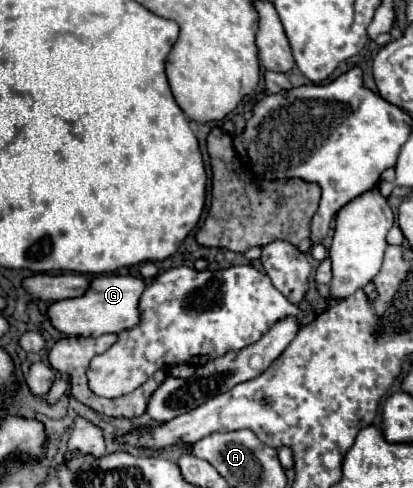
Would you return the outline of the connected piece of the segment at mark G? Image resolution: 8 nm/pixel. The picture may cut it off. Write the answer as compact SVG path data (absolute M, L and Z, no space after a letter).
M99 275L91 279L91 289L83 297L71 297L67 301L55 301L47 307L51 325L65 335L99 337L103 333L119 333L139 323L137 301L145 289L145 283L133 275Z

